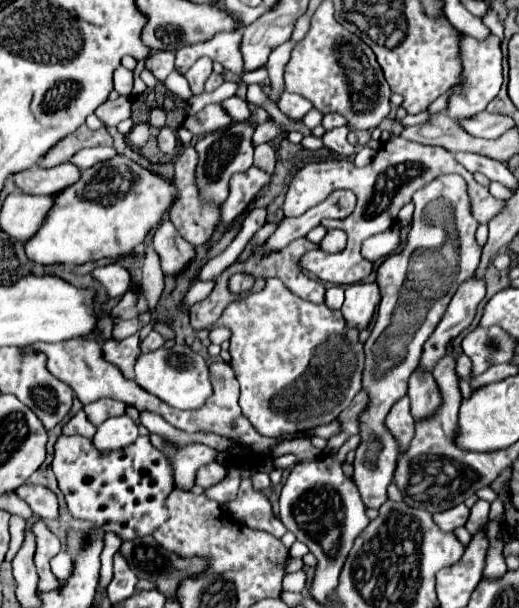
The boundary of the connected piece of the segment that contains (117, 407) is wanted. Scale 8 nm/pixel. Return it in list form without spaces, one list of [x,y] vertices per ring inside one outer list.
[[[102,398],[102,400],[96,400],[96,402],[90,402],[84,406],[84,412],[86,416],[96,424],[100,426],[104,420],[112,418],[112,416],[120,416],[124,414],[124,408],[126,404],[118,402],[118,400],[112,400],[112,398]]]

